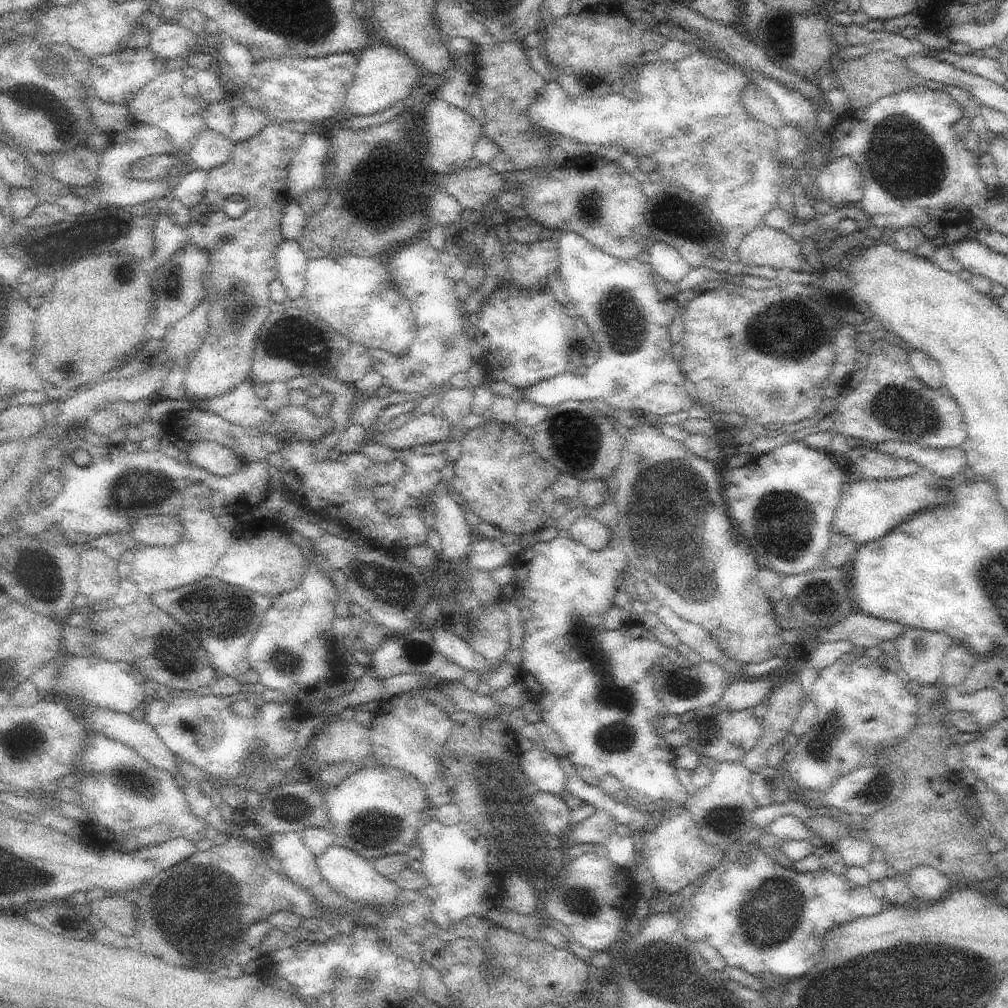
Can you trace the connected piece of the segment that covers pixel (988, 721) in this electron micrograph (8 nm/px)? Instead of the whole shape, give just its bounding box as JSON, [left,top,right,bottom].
[945,687,1006,733]

